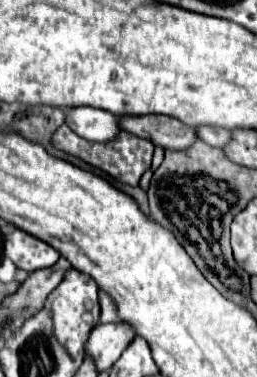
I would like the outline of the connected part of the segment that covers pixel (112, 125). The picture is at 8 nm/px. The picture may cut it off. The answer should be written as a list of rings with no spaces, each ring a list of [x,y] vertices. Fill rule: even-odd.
[[[89,106],[69,108],[65,124],[75,134],[91,142],[107,142],[115,138],[115,134],[119,132],[117,118],[111,116],[111,112],[103,112],[99,108],[89,108]]]

